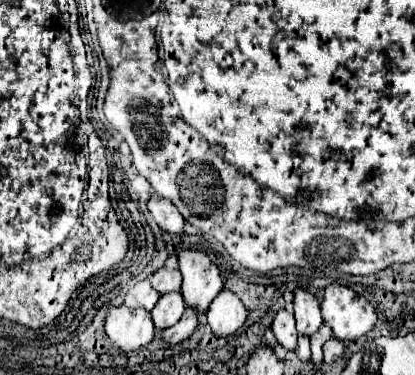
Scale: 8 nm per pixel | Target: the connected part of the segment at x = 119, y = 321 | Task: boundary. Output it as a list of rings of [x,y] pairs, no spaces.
[[[112,307],[106,317],[106,335],[124,353],[140,351],[154,341],[152,317],[144,309]]]

